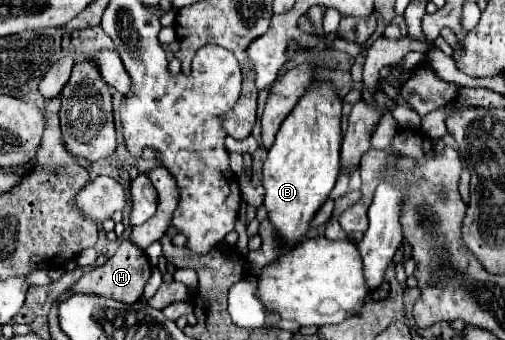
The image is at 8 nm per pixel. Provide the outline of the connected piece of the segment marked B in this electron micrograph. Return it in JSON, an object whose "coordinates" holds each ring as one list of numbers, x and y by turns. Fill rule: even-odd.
{"coordinates":[[313,82,299,98,295,110,283,120,275,144,265,160,265,202,269,220,285,238,295,244,307,230,315,212,327,200,337,182,341,150,341,98,327,82]]}

